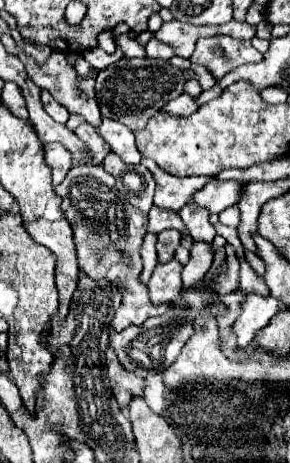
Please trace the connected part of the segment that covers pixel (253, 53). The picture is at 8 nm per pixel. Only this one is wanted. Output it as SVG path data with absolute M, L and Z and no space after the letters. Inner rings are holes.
M224 35L200 39L190 57L192 63L206 65L216 79L224 77L226 73L244 63L258 63L260 59L262 53L258 53L250 41L238 41Z

